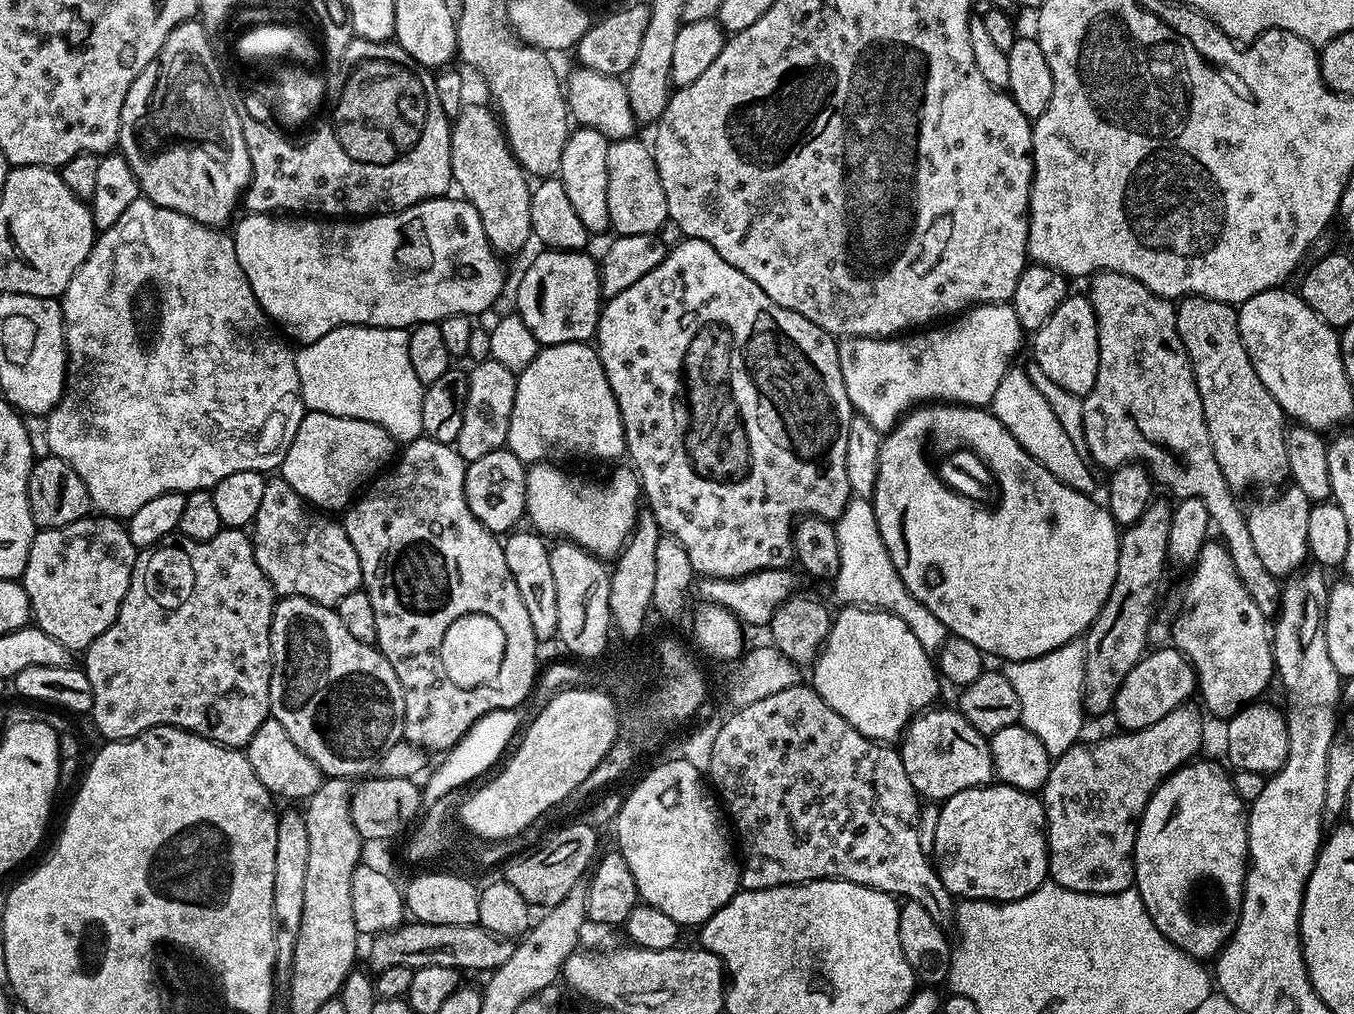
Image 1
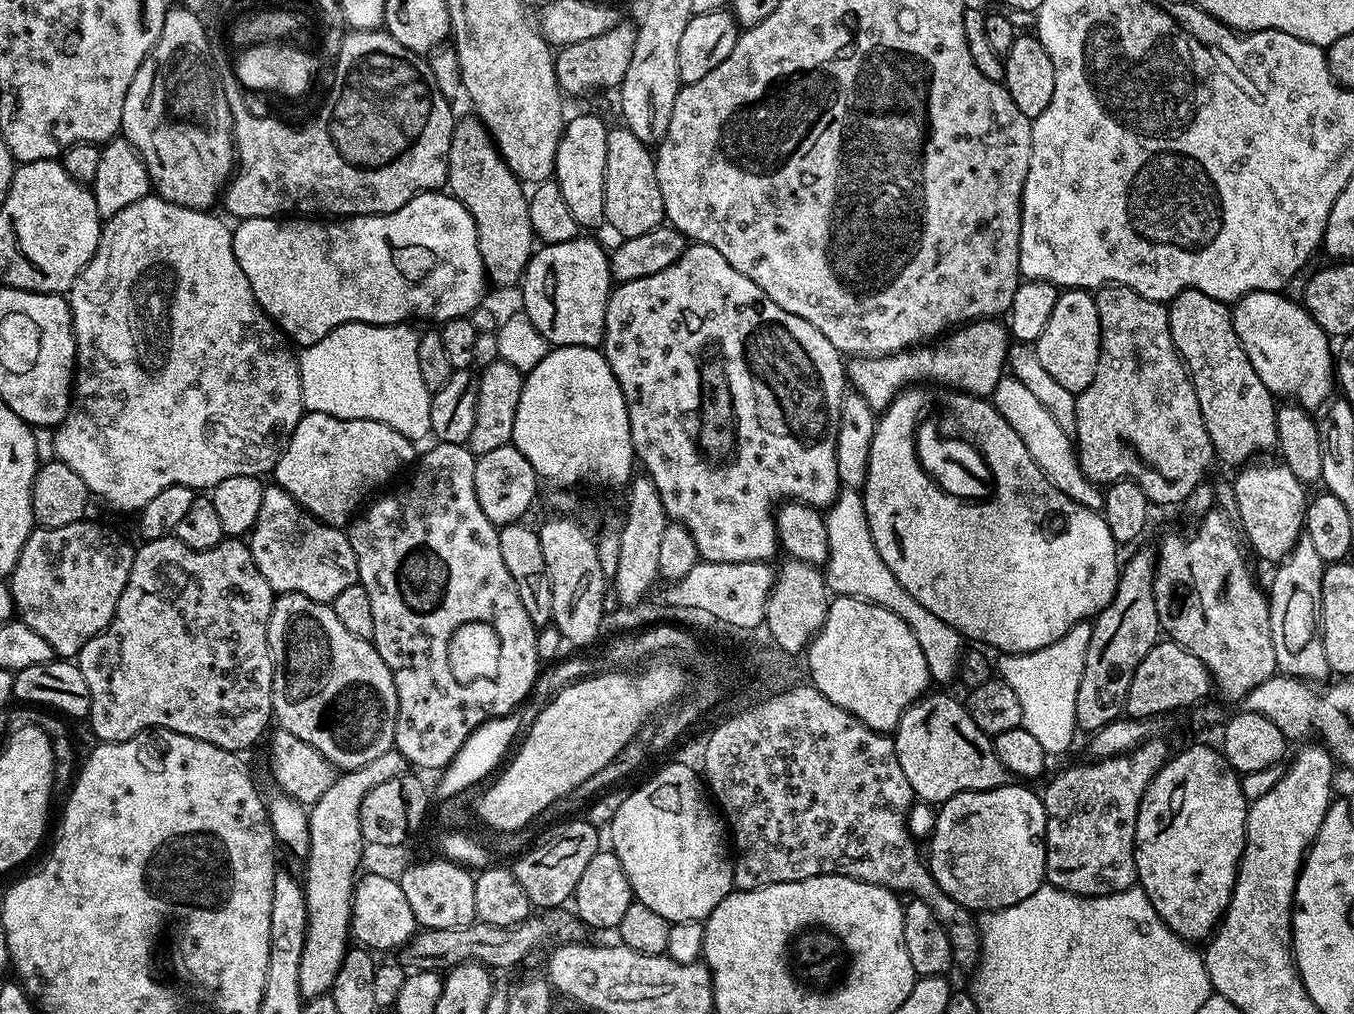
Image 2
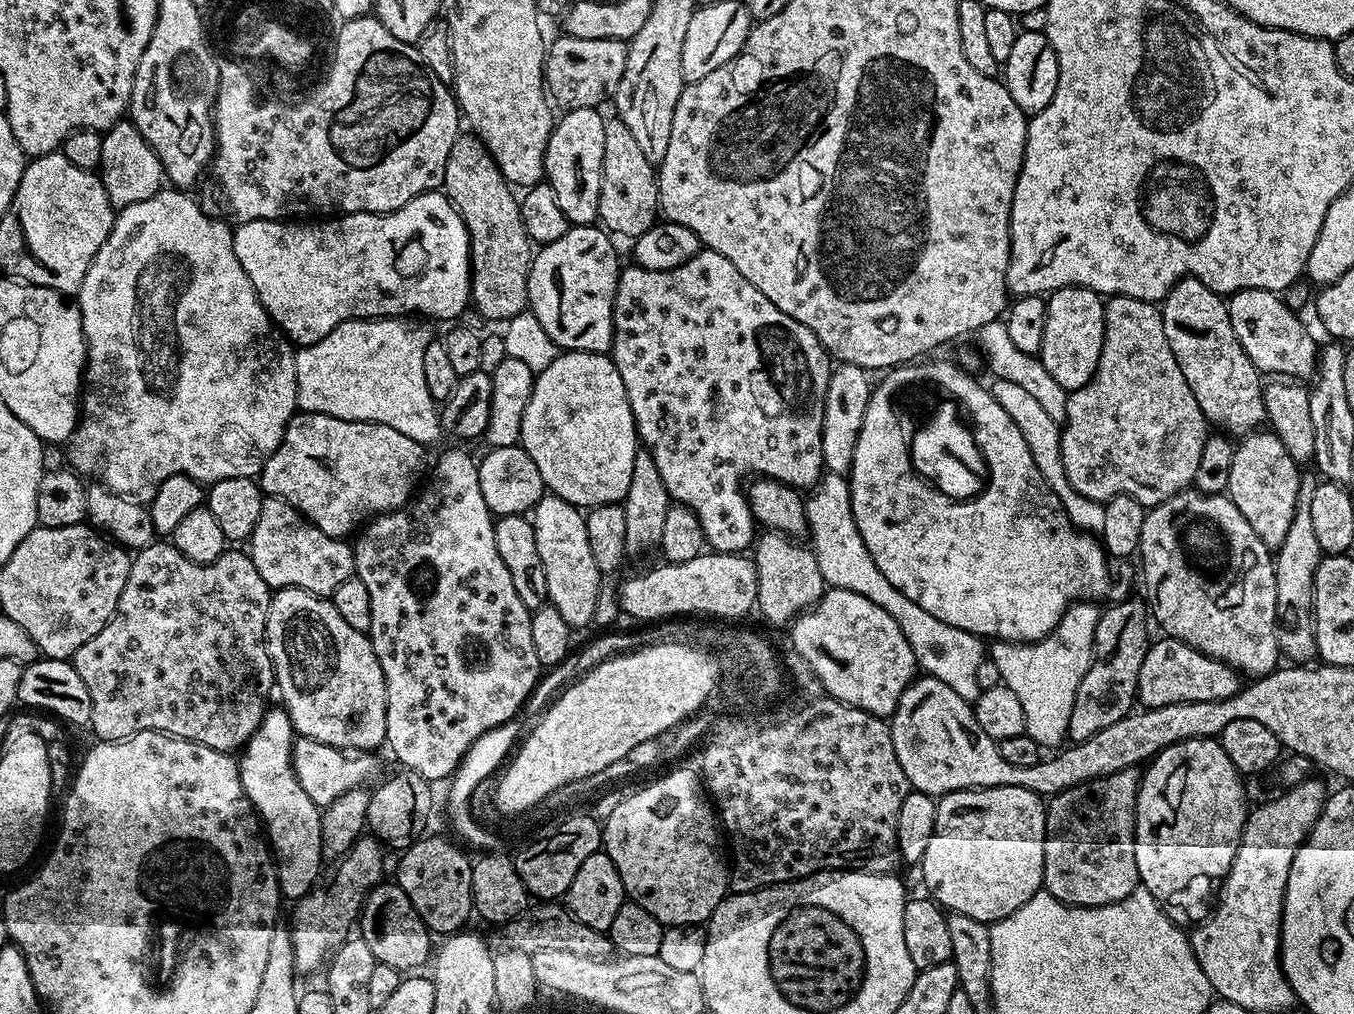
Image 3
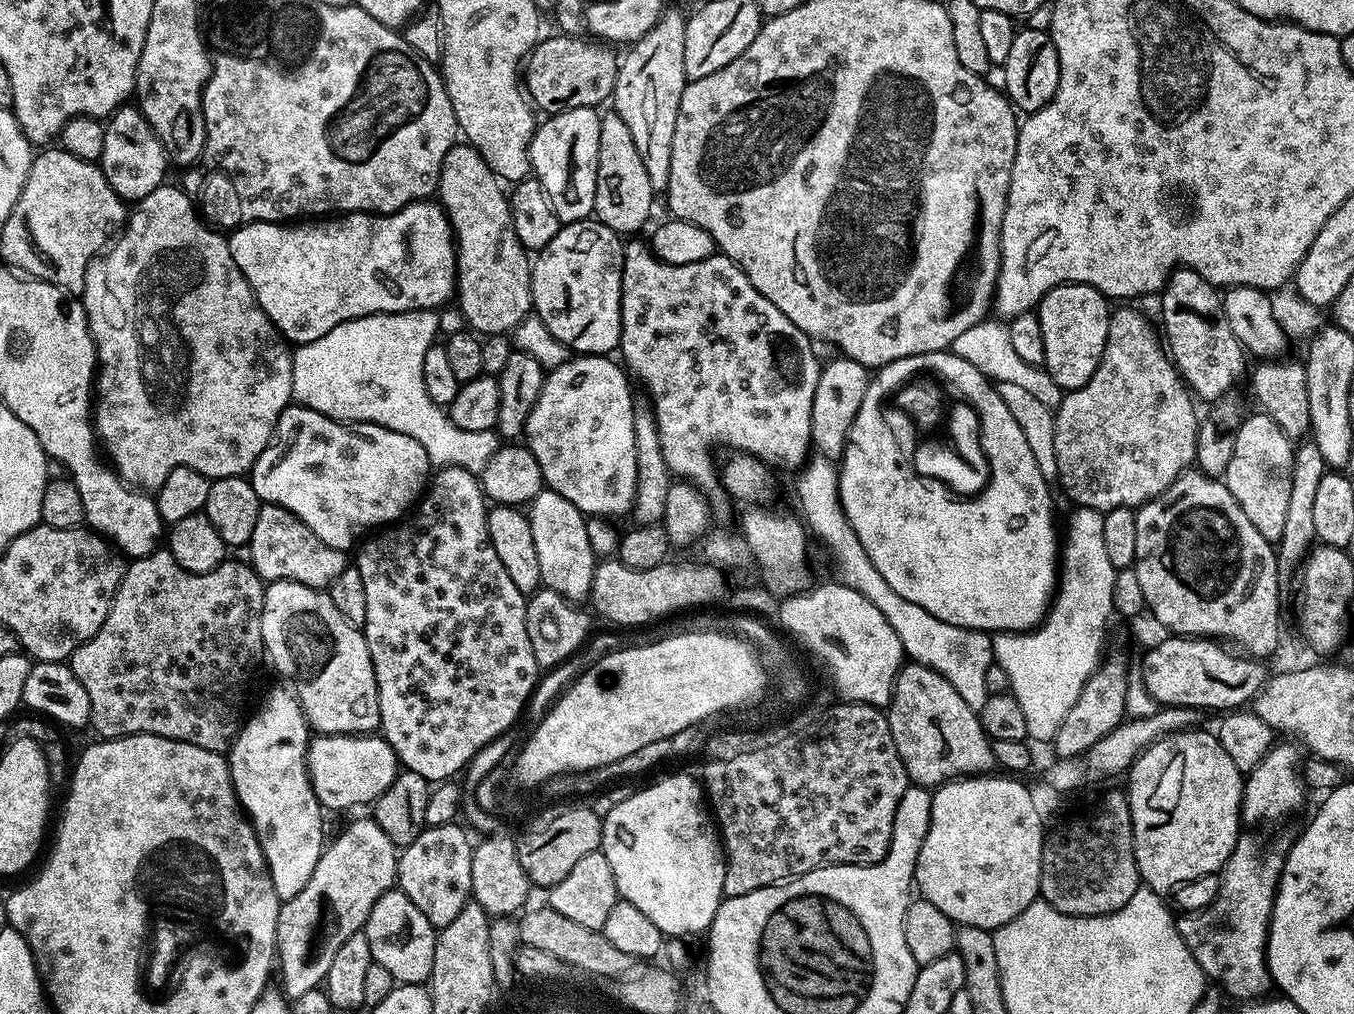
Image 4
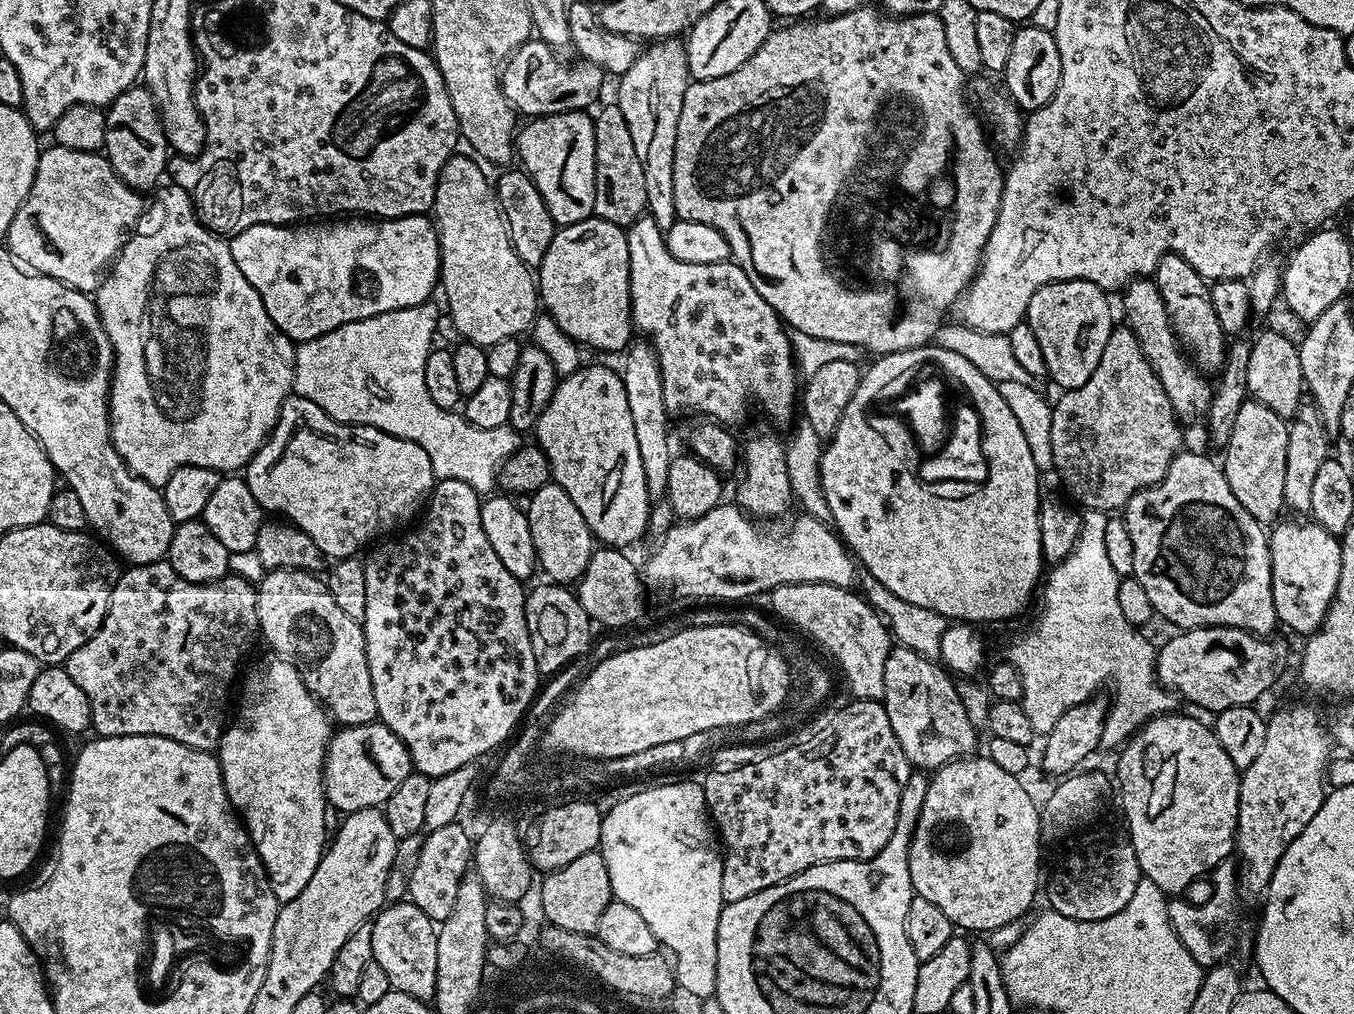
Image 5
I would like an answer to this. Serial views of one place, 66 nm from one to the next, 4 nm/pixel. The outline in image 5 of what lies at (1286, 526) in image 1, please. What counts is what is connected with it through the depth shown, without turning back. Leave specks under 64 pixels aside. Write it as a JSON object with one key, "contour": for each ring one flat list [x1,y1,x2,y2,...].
{"contour":[[1249,398,1238,410,1230,442,1222,452,1222,467,1226,482,1230,482,1230,490,1234,490,1234,498,1242,502,1242,507,1246,514,1250,514,1250,518,1265,526,1275,525,1281,519,1280,511,1283,513,1286,508,1284,488,1288,426,1289,421,1274,414,1270,406,1262,406,1262,402]]}

